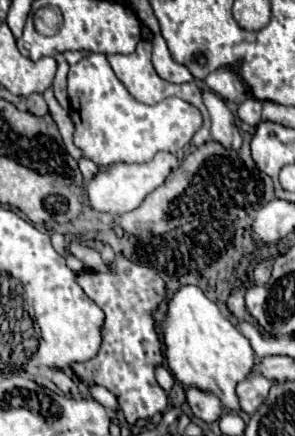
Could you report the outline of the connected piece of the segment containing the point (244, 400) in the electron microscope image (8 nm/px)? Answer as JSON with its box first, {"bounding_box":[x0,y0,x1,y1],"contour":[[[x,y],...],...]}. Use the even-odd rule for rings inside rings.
{"bounding_box":[236,375,274,415],"contour":[[[250,375],[244,381],[240,381],[240,385],[236,385],[236,395],[240,397],[240,409],[248,415],[254,413],[260,407],[260,403],[266,399],[272,383],[274,381],[268,381],[262,375],[254,375],[254,377]]]}

